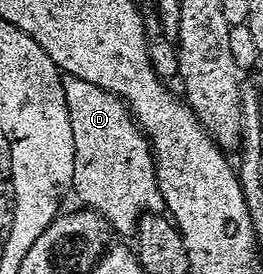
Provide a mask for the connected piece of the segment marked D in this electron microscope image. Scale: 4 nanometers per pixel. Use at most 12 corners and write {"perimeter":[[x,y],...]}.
{"perimeter":[[62,75],[79,204],[115,232],[163,210],[123,100]]}

